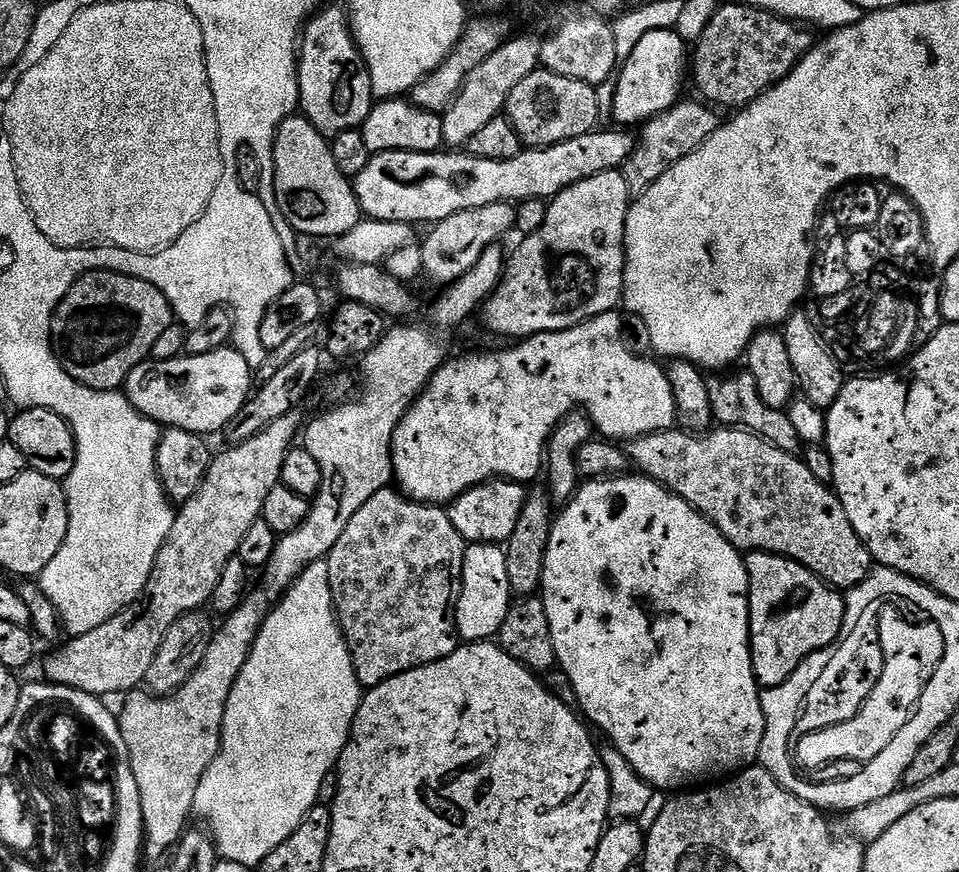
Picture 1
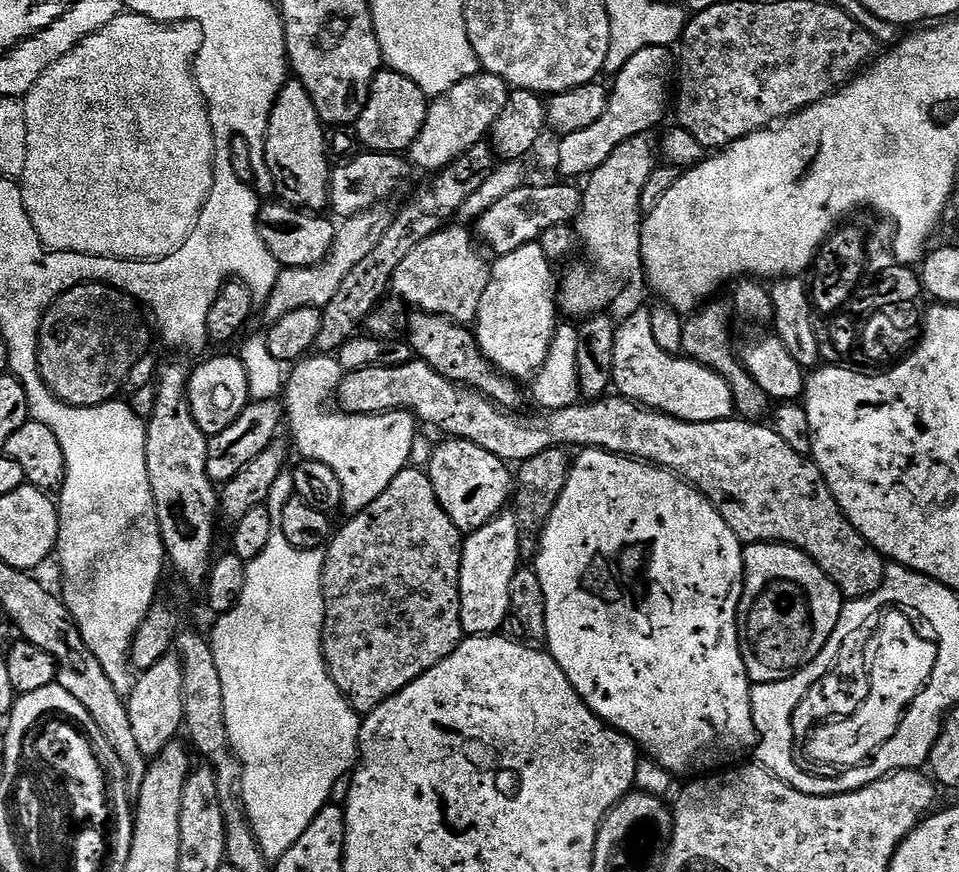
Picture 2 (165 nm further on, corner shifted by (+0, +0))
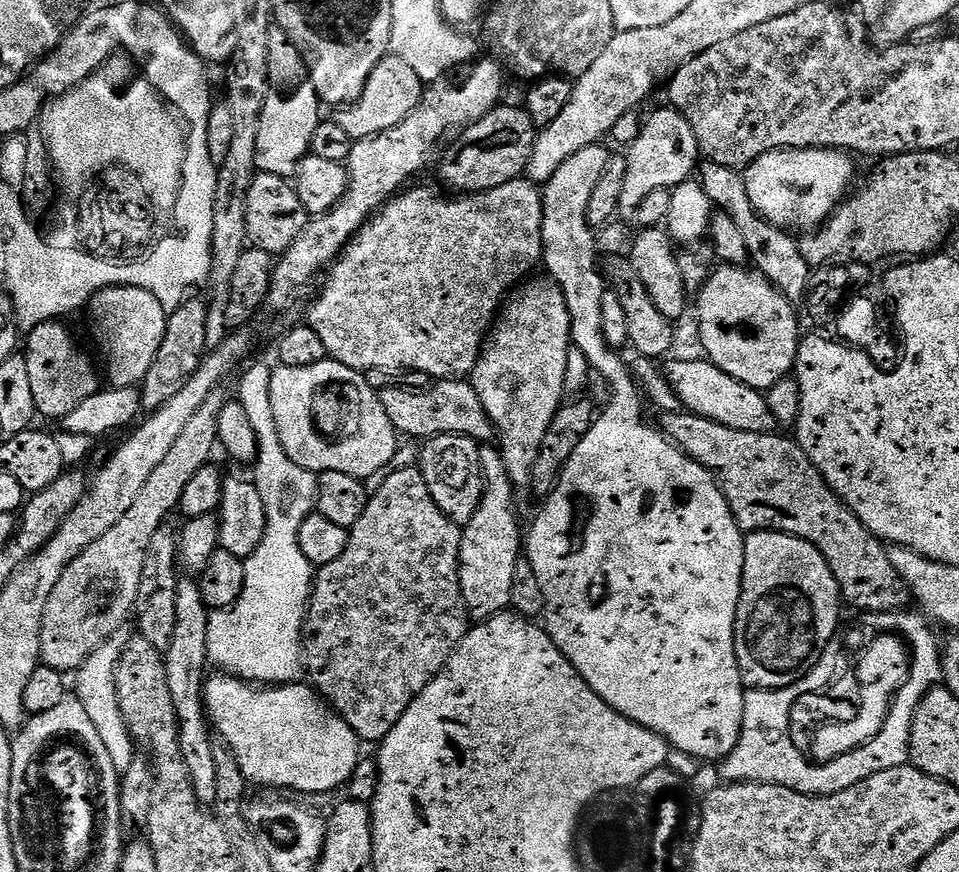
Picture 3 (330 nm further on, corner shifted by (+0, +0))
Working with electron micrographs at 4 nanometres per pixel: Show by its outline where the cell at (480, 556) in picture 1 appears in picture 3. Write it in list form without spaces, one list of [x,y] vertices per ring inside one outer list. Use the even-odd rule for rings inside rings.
[[[481,447],[480,472],[484,475],[484,493],[474,518],[463,525],[460,537],[460,589],[469,617],[487,622],[511,605],[510,586],[514,586],[514,570],[522,559],[522,528],[520,532],[520,520],[516,517],[518,492],[506,474],[499,447]]]

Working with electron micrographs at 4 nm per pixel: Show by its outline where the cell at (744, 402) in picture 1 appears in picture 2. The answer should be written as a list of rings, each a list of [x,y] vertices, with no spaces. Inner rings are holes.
[[[718,296],[696,312],[691,313],[684,323],[681,353],[687,358],[706,365],[714,370],[731,386],[732,403],[735,413],[753,422],[761,421],[771,409],[772,402],[765,391],[758,386],[751,374],[744,368],[744,363],[732,342],[732,320],[735,321],[735,308],[730,296]]]

